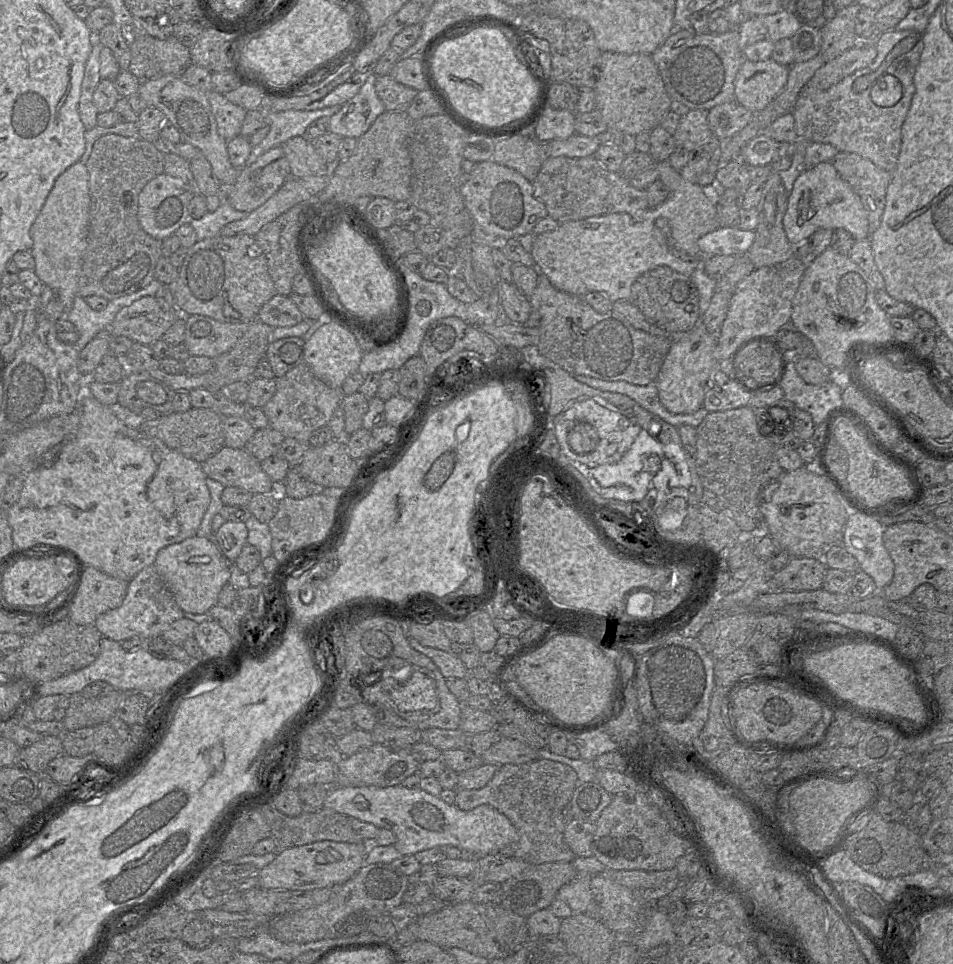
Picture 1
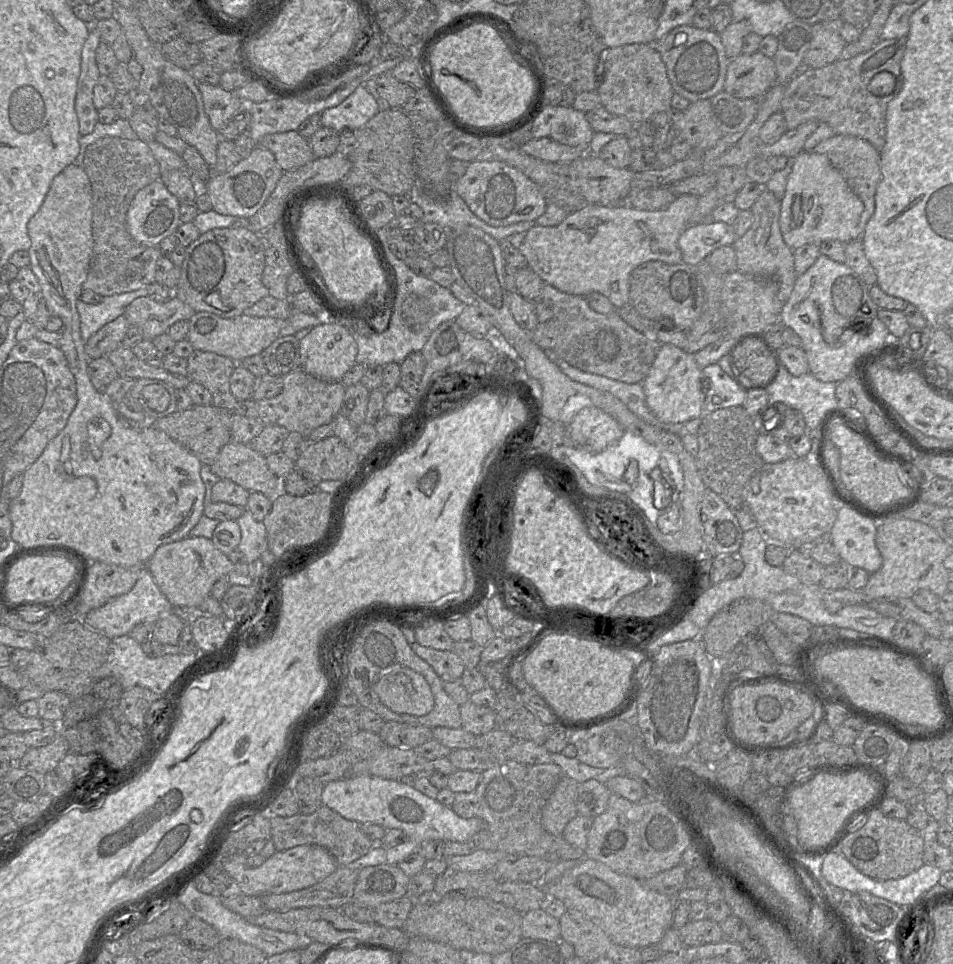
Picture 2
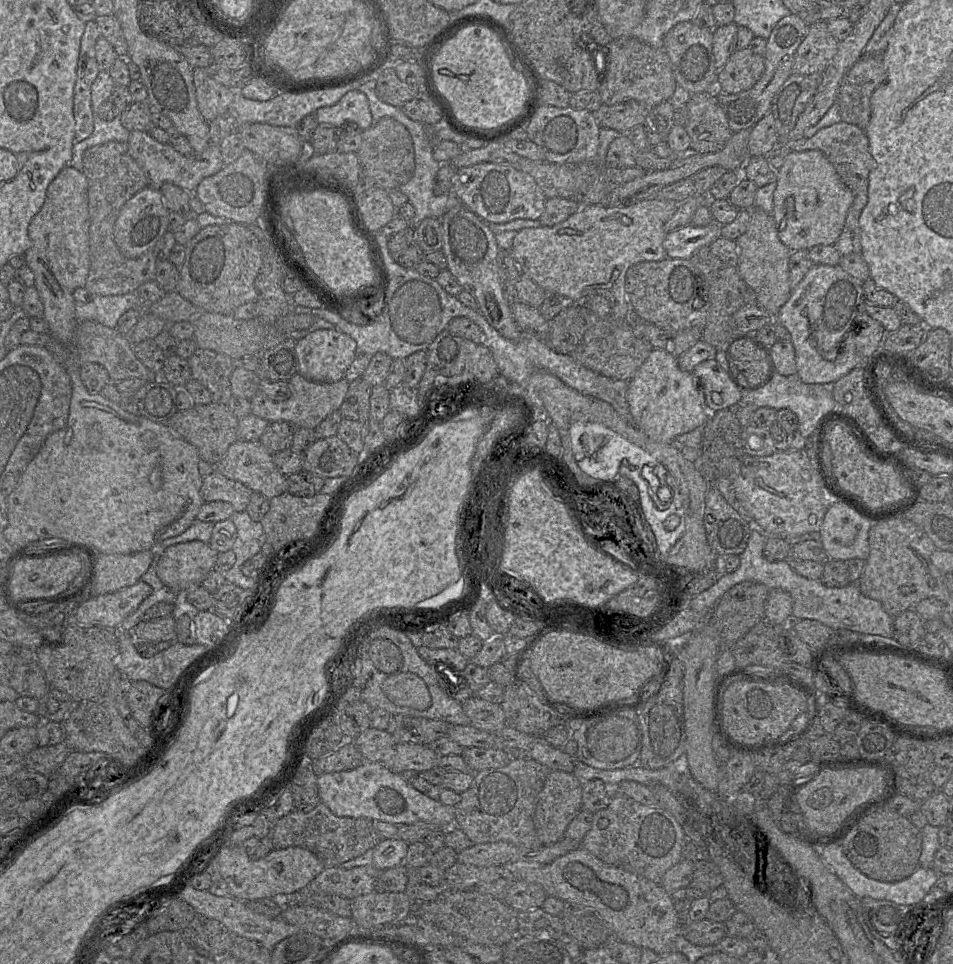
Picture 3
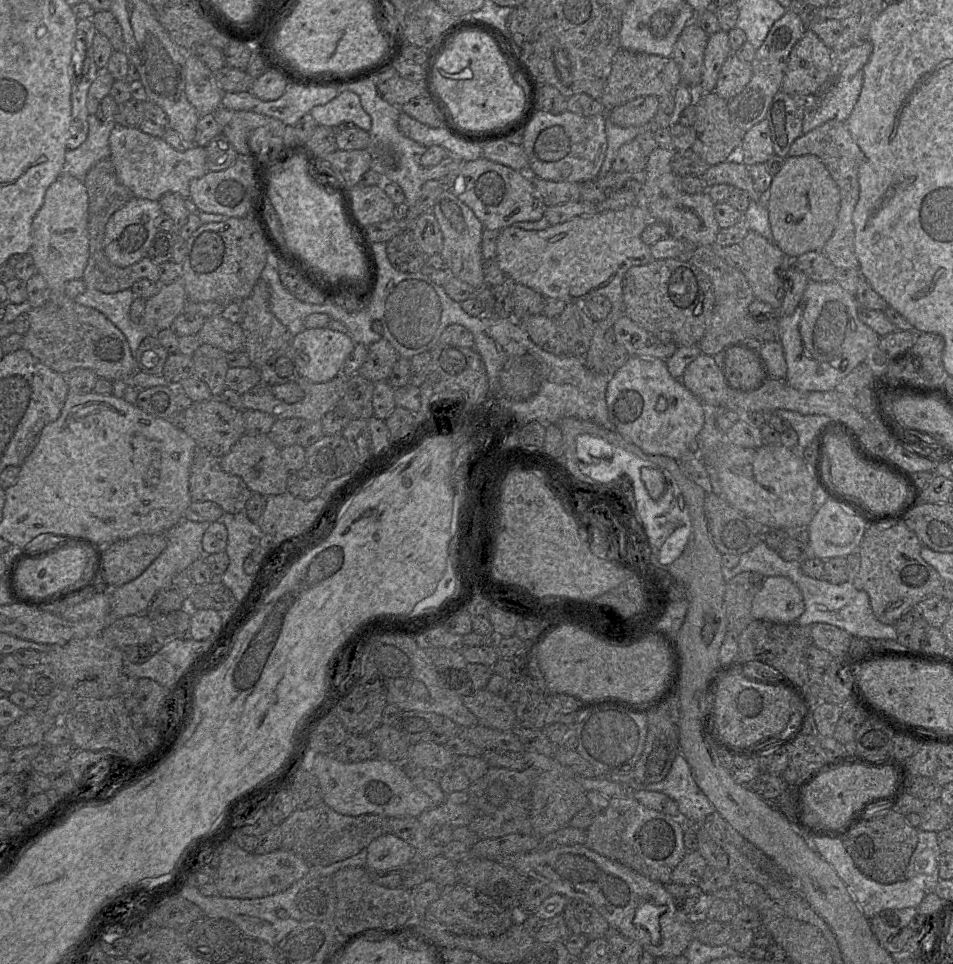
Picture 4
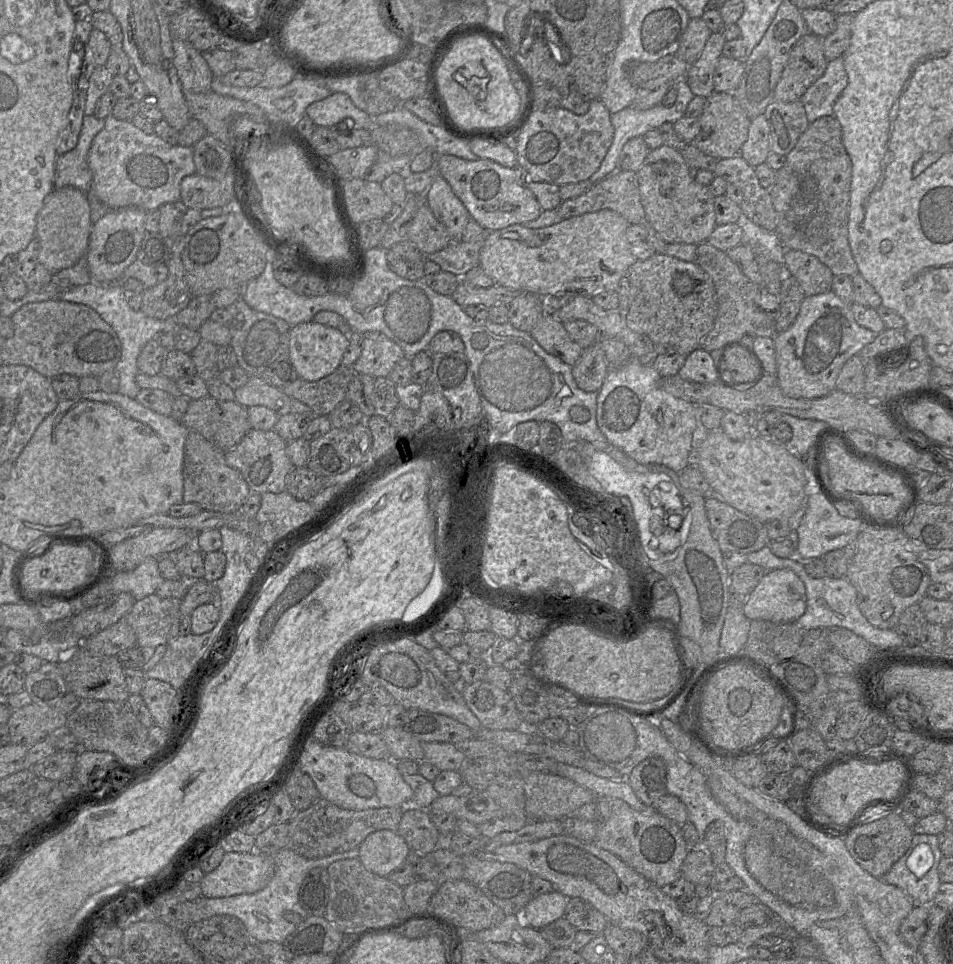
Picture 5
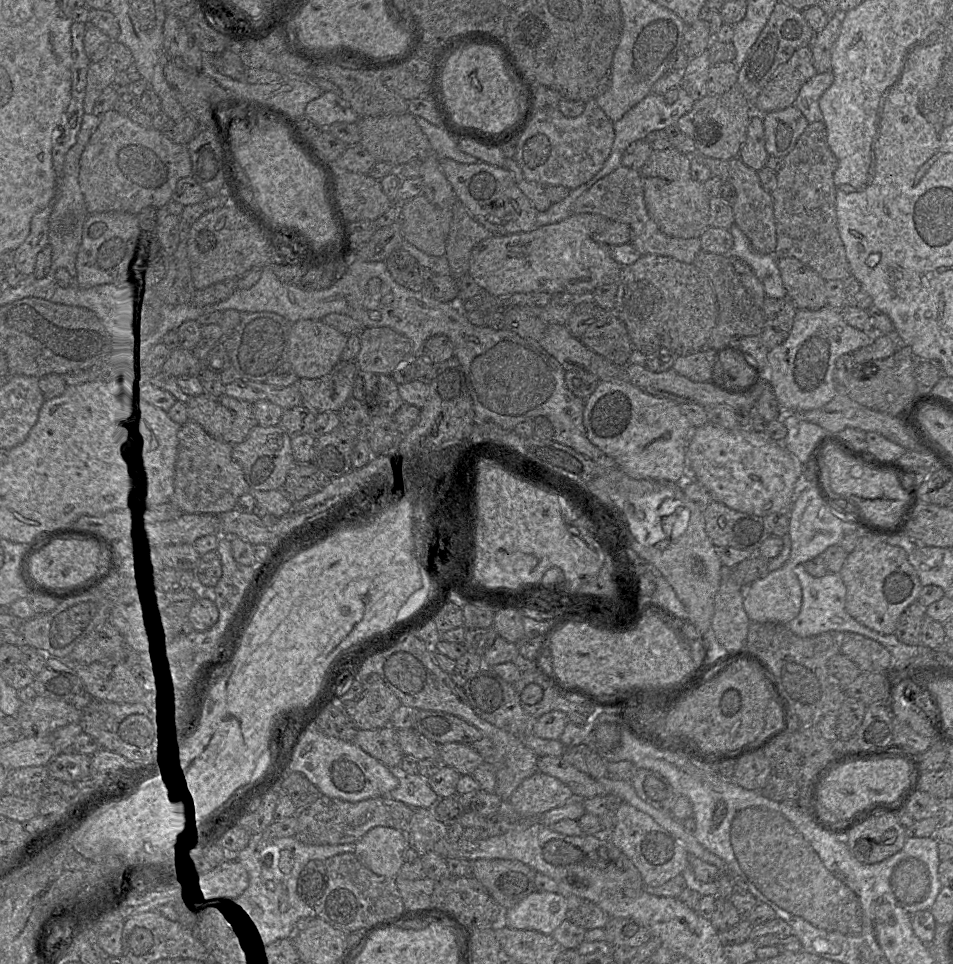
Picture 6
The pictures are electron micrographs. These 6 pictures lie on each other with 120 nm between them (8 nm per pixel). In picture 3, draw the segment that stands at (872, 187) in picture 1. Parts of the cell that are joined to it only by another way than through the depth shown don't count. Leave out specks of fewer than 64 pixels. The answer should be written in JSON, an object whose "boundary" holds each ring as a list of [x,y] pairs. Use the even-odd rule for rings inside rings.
{"boundary":[[[841,121],[822,128],[811,138],[801,138],[781,143],[780,148],[784,148],[785,151],[795,152],[819,150],[828,158],[843,183],[853,194],[853,203],[847,213],[843,231],[835,242],[834,247],[841,256],[852,253],[861,254],[859,217],[868,202],[868,179],[870,172],[875,166],[865,131],[856,125]]]}

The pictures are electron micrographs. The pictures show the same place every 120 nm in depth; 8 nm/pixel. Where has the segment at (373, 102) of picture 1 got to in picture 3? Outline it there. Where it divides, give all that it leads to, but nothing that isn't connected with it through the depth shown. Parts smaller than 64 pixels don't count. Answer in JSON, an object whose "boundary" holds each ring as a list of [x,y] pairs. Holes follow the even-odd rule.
{"boundary":[[[359,90],[347,92],[336,104],[319,108],[314,114],[319,125],[334,128],[354,123],[360,131],[364,131],[373,125],[368,99]]]}

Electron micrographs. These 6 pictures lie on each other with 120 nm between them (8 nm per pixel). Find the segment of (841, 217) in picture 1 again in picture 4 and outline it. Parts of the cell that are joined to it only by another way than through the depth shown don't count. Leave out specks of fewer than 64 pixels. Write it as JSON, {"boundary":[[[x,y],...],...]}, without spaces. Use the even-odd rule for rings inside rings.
{"boundary":[[[787,156],[780,171],[774,175],[770,188],[761,195],[768,208],[773,242],[788,259],[793,260],[809,251],[822,251],[835,230],[841,195],[817,156]]]}

